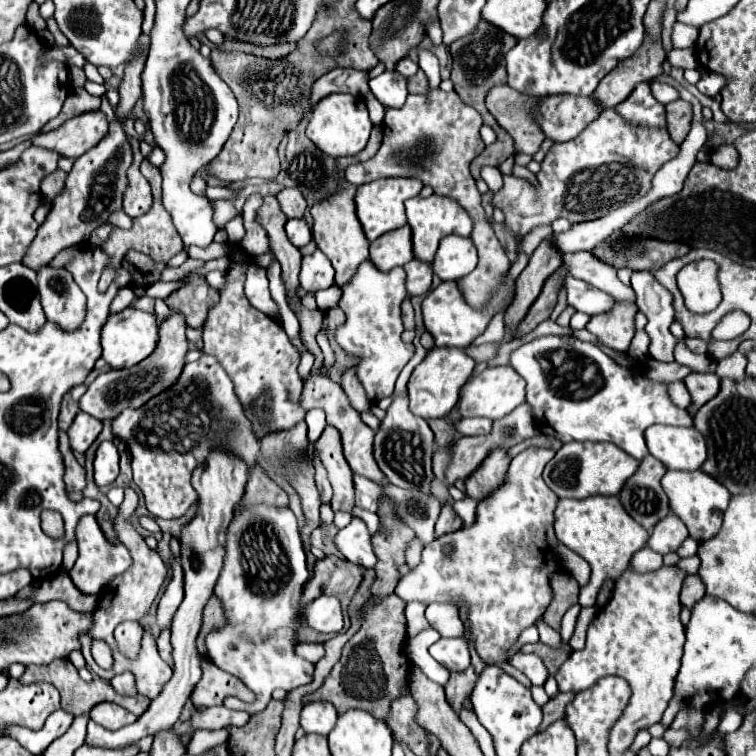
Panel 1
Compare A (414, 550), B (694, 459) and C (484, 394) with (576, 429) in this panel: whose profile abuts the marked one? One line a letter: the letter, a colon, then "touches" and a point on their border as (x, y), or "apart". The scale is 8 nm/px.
A: apart
B: touches (662, 424)
C: touches (522, 380)

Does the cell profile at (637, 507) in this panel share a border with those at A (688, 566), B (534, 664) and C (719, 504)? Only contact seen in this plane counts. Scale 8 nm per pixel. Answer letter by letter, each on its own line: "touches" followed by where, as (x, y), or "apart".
A: apart
B: apart
C: touches (664, 491)

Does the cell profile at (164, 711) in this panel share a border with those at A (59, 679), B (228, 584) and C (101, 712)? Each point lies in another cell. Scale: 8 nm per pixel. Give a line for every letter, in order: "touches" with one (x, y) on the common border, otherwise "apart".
A: touches (145, 710)
B: touches (225, 549)
C: touches (111, 729)

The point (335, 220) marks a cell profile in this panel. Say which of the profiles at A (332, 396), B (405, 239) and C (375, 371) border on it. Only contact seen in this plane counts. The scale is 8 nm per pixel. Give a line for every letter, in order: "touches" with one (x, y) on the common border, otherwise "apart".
A: apart
B: touches (368, 250)
C: touches (355, 272)

